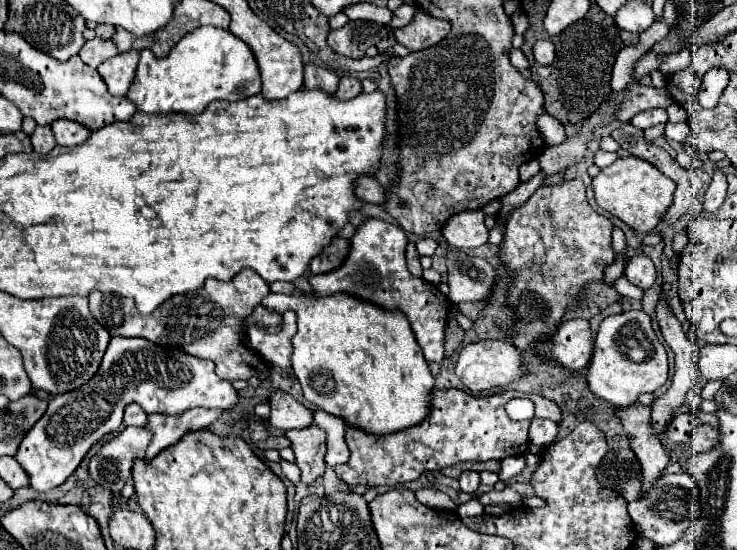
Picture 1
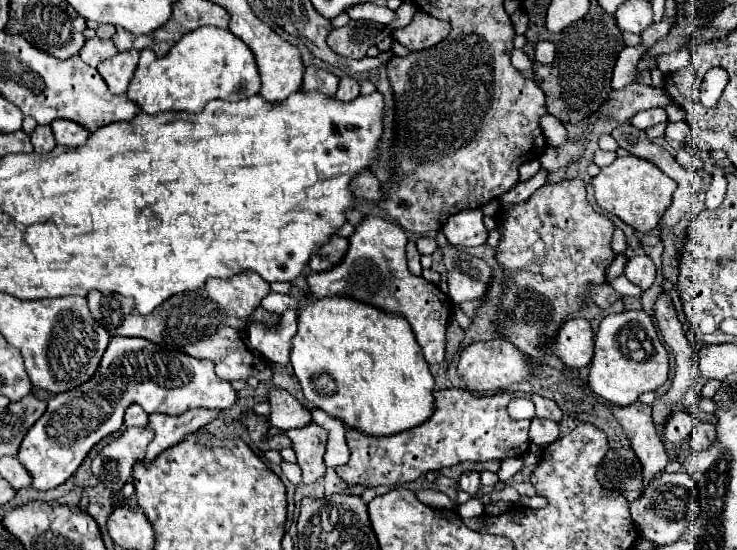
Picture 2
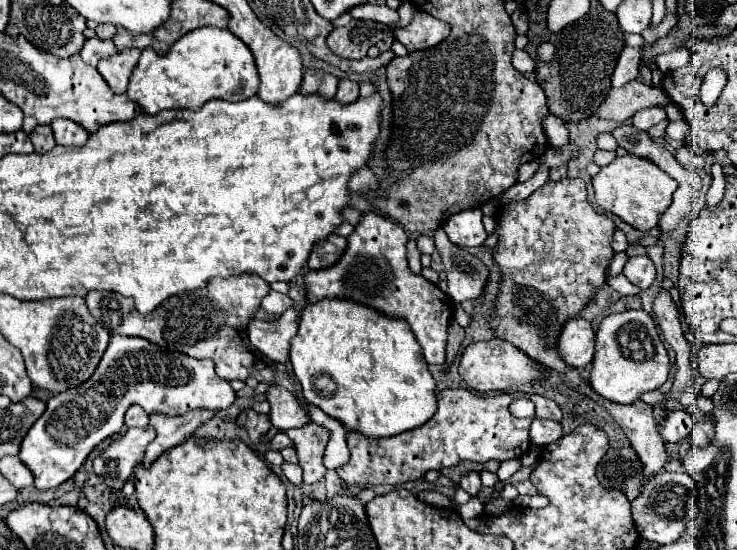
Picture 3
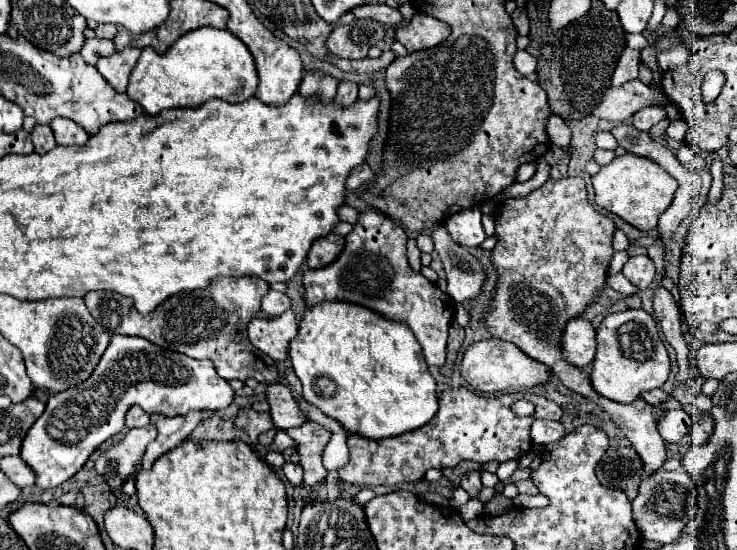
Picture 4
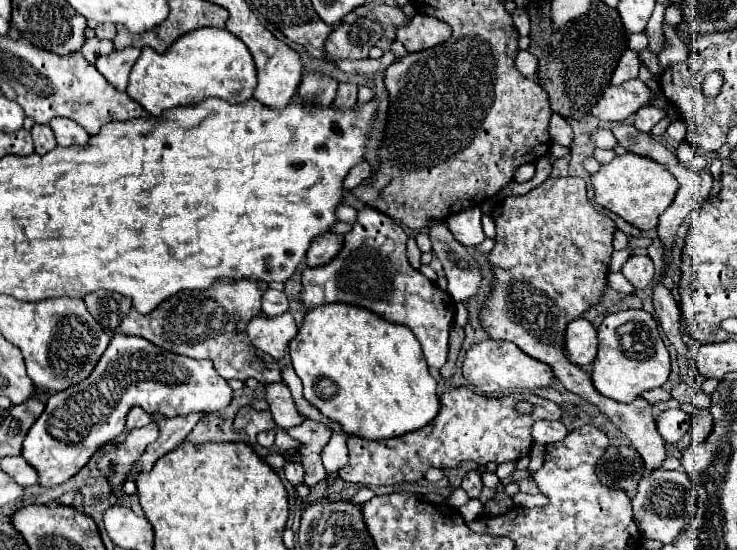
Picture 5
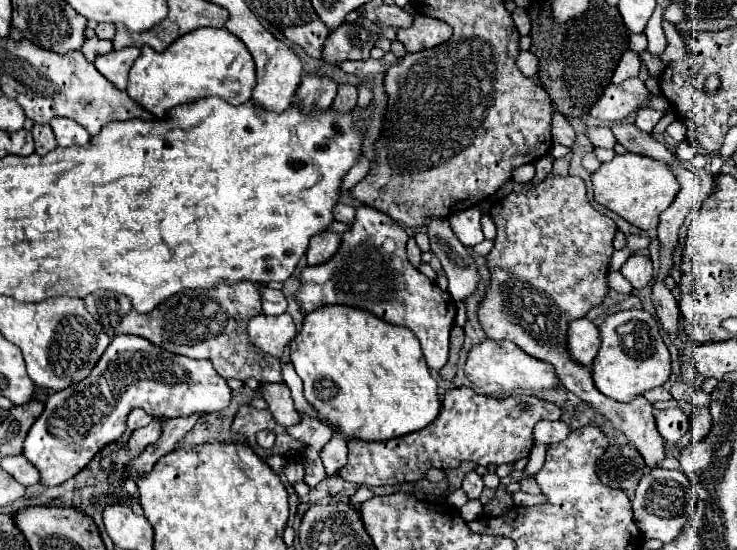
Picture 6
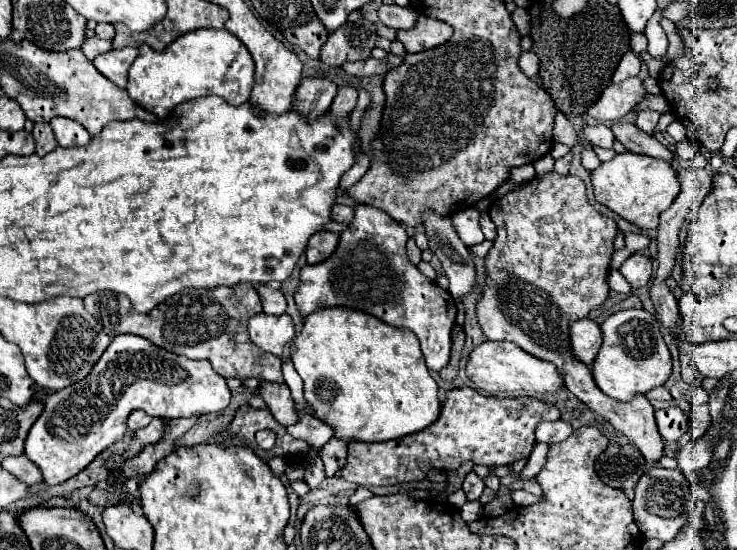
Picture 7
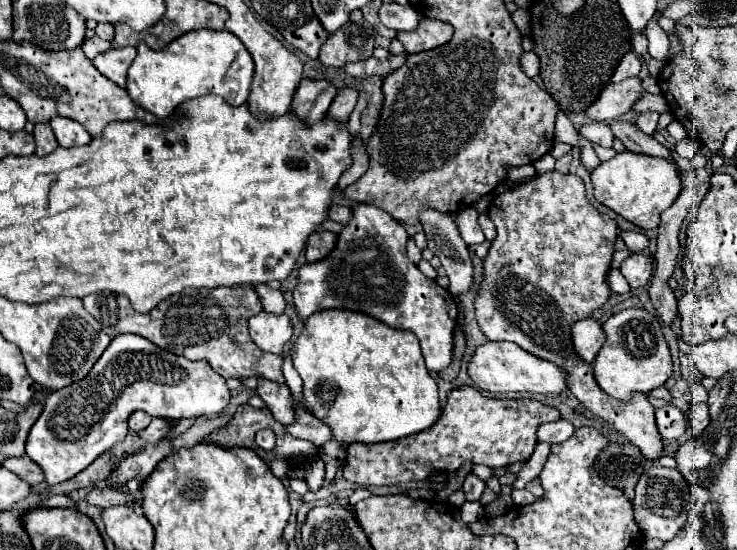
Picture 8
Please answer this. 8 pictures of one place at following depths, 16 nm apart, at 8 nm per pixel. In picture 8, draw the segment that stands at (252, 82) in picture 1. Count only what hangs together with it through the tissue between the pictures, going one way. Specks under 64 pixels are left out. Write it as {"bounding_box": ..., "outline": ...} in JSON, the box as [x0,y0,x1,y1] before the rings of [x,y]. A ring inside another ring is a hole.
{"bounding_box":[126,30,254,118],"outline":[[[194,30],[172,40],[164,50],[156,52],[144,42],[128,70],[126,92],[136,106],[166,118],[186,100],[206,94],[222,96],[228,104],[240,106],[248,100],[254,76],[254,60],[244,44],[228,30]]]}

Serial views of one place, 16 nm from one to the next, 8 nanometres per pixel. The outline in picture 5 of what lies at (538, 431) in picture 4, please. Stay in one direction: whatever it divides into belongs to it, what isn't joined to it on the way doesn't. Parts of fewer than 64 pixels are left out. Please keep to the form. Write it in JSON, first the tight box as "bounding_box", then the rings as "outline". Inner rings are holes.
{"bounding_box":[532,420,566,444],"outline":[[[536,420],[532,426],[532,438],[536,444],[552,444],[560,438],[566,438],[566,426],[562,422],[550,422],[550,420]]]}

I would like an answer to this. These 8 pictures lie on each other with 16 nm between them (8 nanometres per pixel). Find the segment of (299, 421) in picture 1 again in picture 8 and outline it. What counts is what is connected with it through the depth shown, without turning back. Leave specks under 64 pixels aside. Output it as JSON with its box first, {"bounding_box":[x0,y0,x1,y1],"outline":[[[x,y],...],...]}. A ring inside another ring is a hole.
{"bounding_box":[256,378,296,426],"outline":[[[258,378],[256,392],[266,402],[266,406],[272,412],[272,416],[282,426],[288,426],[288,424],[292,424],[292,420],[296,420],[296,412],[294,412],[294,404],[292,404],[292,394],[290,394],[290,388],[286,384],[276,384],[276,382]]]}

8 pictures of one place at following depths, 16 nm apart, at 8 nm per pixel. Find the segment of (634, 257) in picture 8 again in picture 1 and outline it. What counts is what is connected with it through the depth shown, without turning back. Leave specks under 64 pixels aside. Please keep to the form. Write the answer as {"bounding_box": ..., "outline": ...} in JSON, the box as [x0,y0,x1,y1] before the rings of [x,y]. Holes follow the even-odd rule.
{"bounding_box":[624,256,656,290],"outline":[[[632,256],[624,274],[632,284],[636,284],[642,290],[652,288],[654,280],[656,280],[656,270],[648,256]]]}

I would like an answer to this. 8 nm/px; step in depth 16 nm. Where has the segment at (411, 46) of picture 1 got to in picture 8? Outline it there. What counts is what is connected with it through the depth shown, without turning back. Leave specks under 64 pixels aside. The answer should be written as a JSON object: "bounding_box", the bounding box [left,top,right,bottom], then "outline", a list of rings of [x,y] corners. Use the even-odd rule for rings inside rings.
{"bounding_box":[398,16,454,54],"outline":[[[422,16],[416,32],[398,32],[398,40],[404,44],[408,54],[416,54],[446,44],[452,34],[454,28],[450,24]]]}

